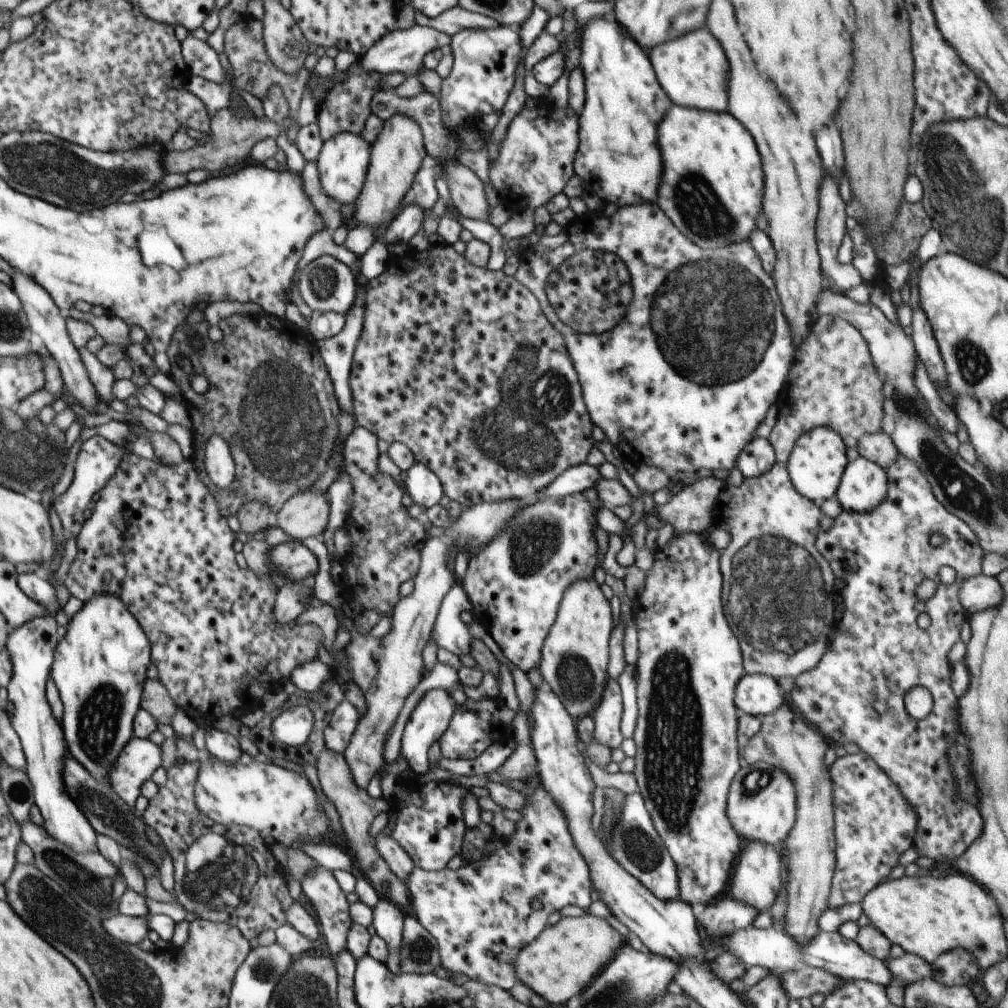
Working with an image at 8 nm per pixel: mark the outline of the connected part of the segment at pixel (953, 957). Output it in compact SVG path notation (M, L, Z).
M952 950L942 954L929 964L931 979L943 986L959 986L968 982L968 974L972 977L978 974L978 966L974 956L966 950Z

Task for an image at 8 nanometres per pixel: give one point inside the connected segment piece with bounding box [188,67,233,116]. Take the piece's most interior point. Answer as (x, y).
(214, 96)

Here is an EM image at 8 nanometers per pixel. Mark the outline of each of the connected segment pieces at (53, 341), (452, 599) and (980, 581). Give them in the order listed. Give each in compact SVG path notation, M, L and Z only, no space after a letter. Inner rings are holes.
M15 271L12 280L11 286L14 286L14 291L20 296L21 306L25 308L25 314L29 318L29 326L32 328L34 334L38 334L51 358L57 363L67 391L88 412L96 413L93 409L100 400L97 399L98 394L94 386L91 386L85 366L81 362L78 349L74 347L68 335L64 313L54 305L48 292L44 291L44 288L41 288L32 278L21 274L19 271Z
M456 582L443 599L431 631L431 640L438 649L458 657L470 653L473 638L468 626L460 619L460 614L465 611L474 610L460 582Z
M979 576L968 578L959 591L959 600L968 614L999 608L1005 595L1001 583L995 577Z

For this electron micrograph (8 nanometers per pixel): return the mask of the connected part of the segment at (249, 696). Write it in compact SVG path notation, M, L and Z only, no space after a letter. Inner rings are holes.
M129 449L117 471L115 476L97 495L92 516L84 522L81 532L76 538L78 554L76 554L68 574L62 580L66 590L72 597L76 597L84 603L102 594L116 596L121 599L126 609L140 624L148 640L152 642L152 662L158 669L159 682L168 690L169 696L175 705L187 712L189 716L202 718L207 724L212 724L220 714L240 710L242 706L251 710L260 707L261 697L266 693L266 686L272 680L278 682L290 681L291 671L295 667L316 660L316 648L318 643L322 641L320 640L322 636L318 626L313 623L304 625L298 625L295 622L284 625L274 623L273 607L278 590L276 582L269 577L258 577L253 574L253 571L242 568L234 562L232 542L235 542L236 534L232 534L232 530L228 528L228 524L226 524L227 518L222 518L220 507L214 501L214 497L207 487L201 482L190 460L168 466L157 459L142 459L134 455Z

